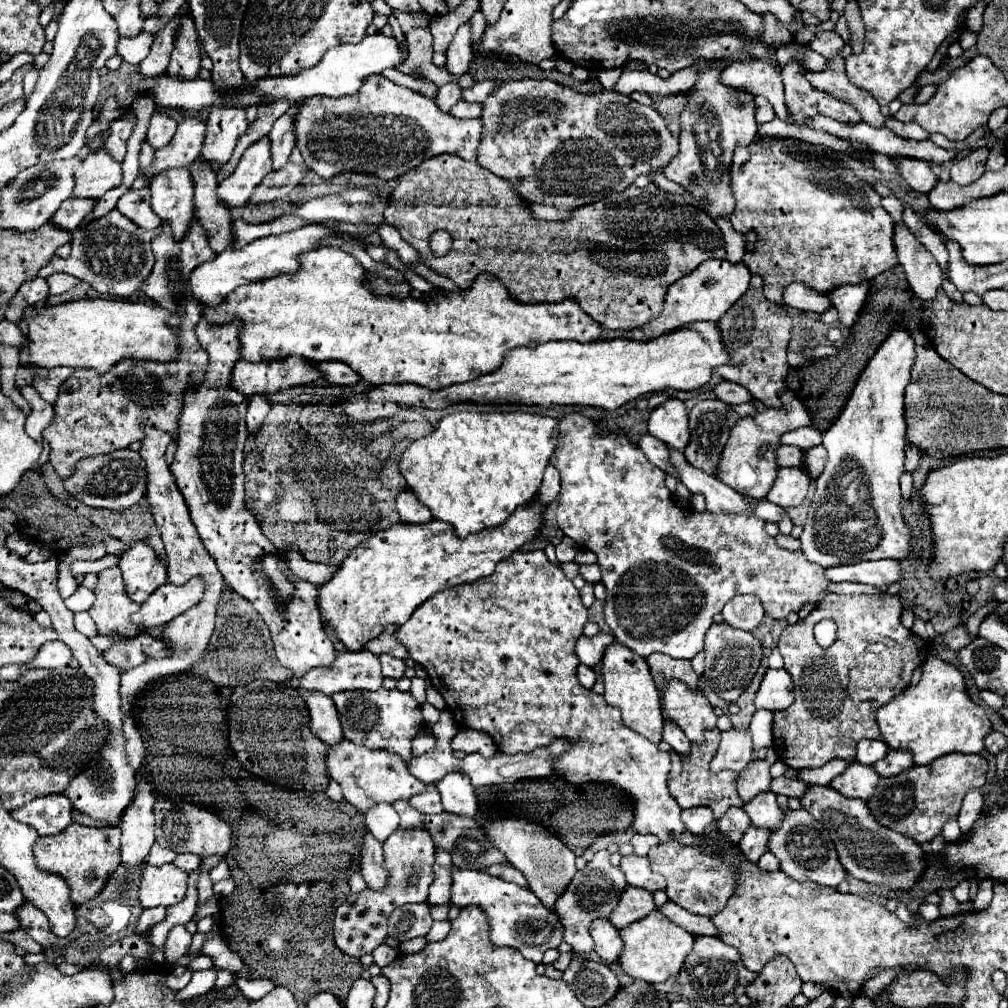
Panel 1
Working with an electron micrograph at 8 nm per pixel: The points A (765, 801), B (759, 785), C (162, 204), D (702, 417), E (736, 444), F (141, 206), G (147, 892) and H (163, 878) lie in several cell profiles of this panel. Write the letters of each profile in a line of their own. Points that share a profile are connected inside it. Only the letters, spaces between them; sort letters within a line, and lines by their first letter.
A
B
C
D
E
F
G H

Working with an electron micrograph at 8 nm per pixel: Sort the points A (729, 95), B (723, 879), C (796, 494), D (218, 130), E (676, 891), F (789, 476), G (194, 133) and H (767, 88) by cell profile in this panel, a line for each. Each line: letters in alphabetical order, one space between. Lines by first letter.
A
B E
C F
D
G
H

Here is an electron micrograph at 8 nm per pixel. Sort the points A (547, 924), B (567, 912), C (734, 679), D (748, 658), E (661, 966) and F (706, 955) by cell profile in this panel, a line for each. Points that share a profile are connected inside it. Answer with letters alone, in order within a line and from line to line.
A
B
C D
E
F

